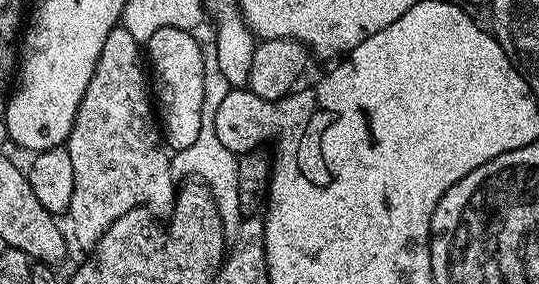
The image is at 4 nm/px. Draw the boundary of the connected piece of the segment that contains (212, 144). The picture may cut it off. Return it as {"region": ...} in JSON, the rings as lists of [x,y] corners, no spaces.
{"region":[[[208,38],[201,43],[202,62],[206,74],[206,94],[204,95],[205,114],[202,118],[202,130],[198,130],[198,139],[194,146],[175,153],[172,156],[172,171],[177,177],[199,178],[210,190],[210,194],[216,199],[218,214],[224,223],[225,233],[235,234],[242,219],[242,213],[238,206],[238,166],[240,161],[237,153],[226,150],[222,142],[218,142],[218,134],[214,126],[214,115],[218,106],[222,106],[222,98],[226,98],[230,87],[221,67],[218,66],[218,50],[215,48],[215,39]]]}

